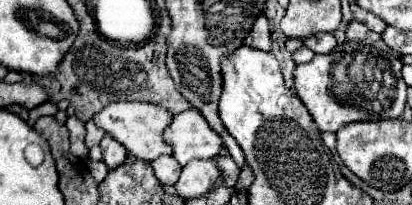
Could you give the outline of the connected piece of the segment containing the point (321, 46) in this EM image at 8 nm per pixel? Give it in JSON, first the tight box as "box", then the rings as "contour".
{"box":[302,34,336,54],"contour":[[[314,34],[314,36],[304,38],[302,42],[306,48],[310,48],[312,52],[318,52],[318,54],[330,54],[336,48],[334,34]]]}

